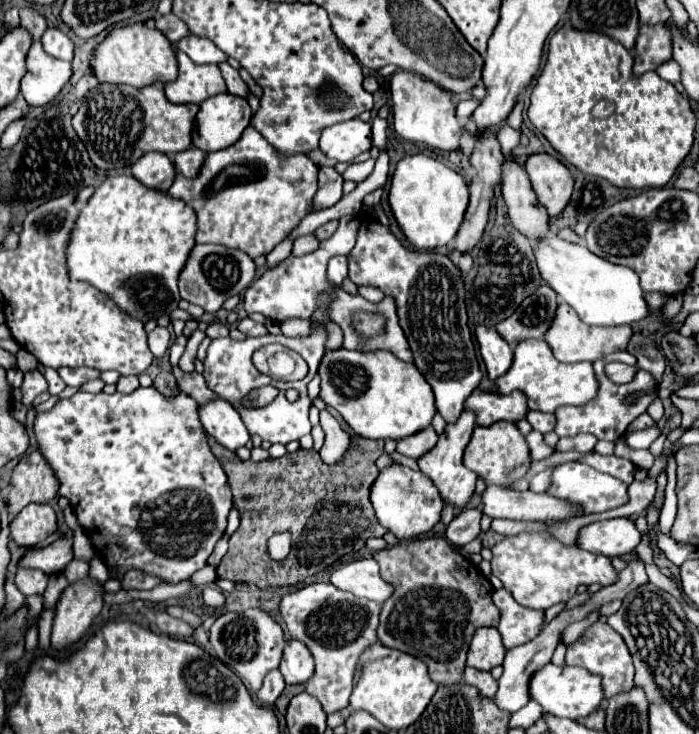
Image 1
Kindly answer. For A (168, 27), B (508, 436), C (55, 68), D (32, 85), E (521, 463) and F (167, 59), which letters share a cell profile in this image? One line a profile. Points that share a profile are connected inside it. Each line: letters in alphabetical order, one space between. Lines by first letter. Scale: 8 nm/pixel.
A
B E
C D
F

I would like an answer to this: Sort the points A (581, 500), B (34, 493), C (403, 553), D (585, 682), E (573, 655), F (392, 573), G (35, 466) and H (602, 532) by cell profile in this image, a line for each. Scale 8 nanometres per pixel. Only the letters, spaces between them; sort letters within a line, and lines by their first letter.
A
B G
C F
D
E
H

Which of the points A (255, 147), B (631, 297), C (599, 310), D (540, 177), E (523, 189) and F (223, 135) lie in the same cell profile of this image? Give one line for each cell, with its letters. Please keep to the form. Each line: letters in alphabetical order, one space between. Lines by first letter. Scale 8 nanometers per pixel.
A
B C
D
E
F

